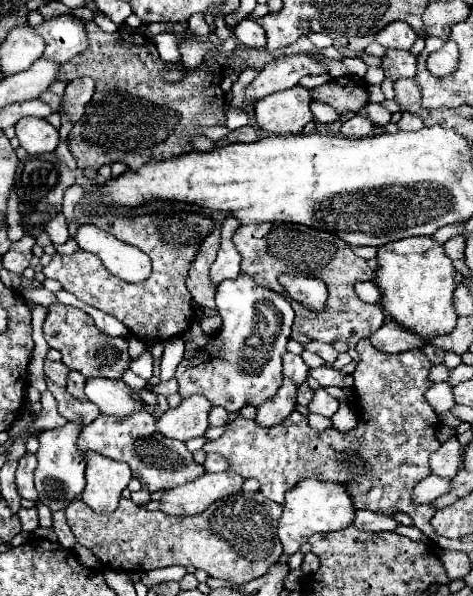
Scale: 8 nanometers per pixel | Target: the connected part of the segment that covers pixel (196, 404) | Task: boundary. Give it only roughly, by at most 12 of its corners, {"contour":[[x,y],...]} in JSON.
{"contour":[[195,394],[157,420],[165,438],[191,440],[209,428],[211,404]]}

